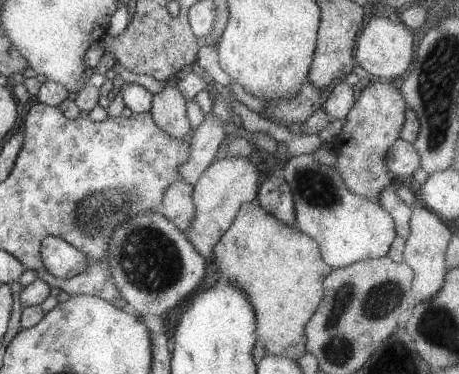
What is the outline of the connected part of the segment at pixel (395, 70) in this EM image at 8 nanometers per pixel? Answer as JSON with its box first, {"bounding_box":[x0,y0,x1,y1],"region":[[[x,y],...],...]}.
{"bounding_box":[354,16,414,81],"region":[[[393,16],[388,18],[372,17],[361,29],[354,42],[354,63],[371,73],[375,80],[392,81],[401,75],[414,59],[412,31],[397,21]]]}

